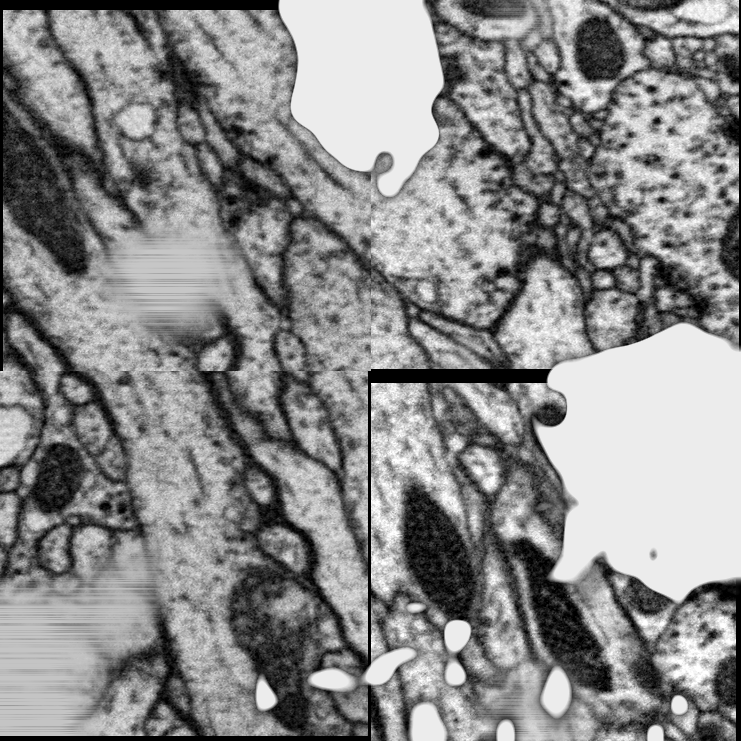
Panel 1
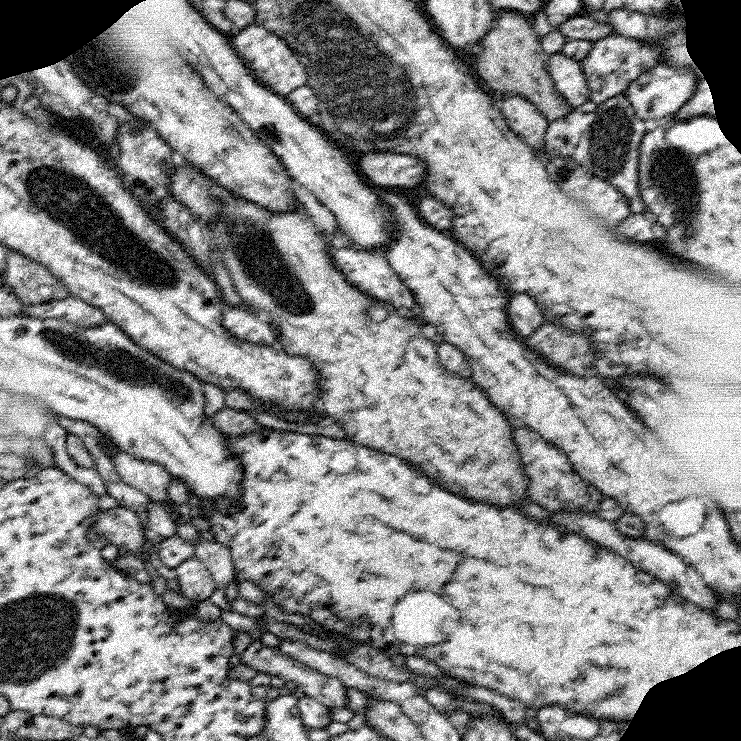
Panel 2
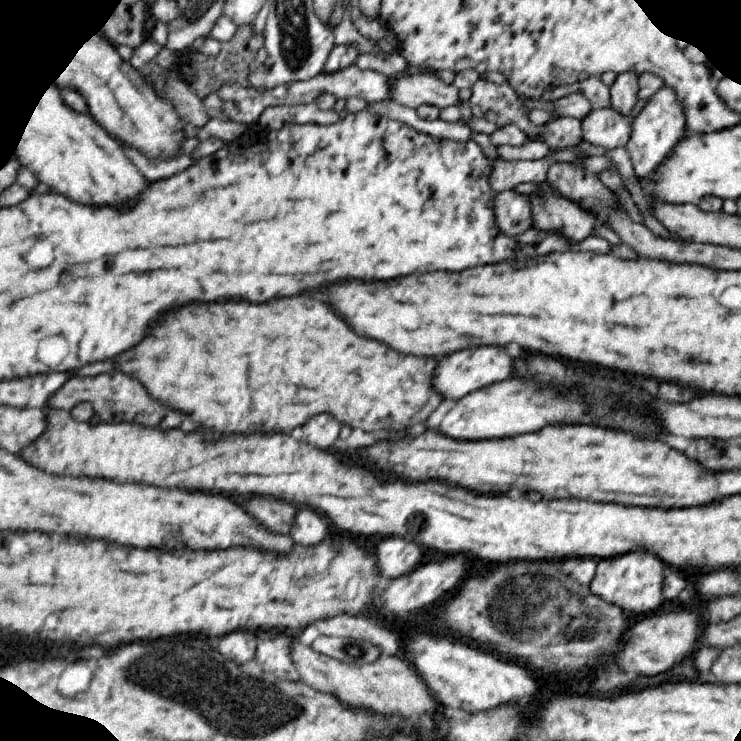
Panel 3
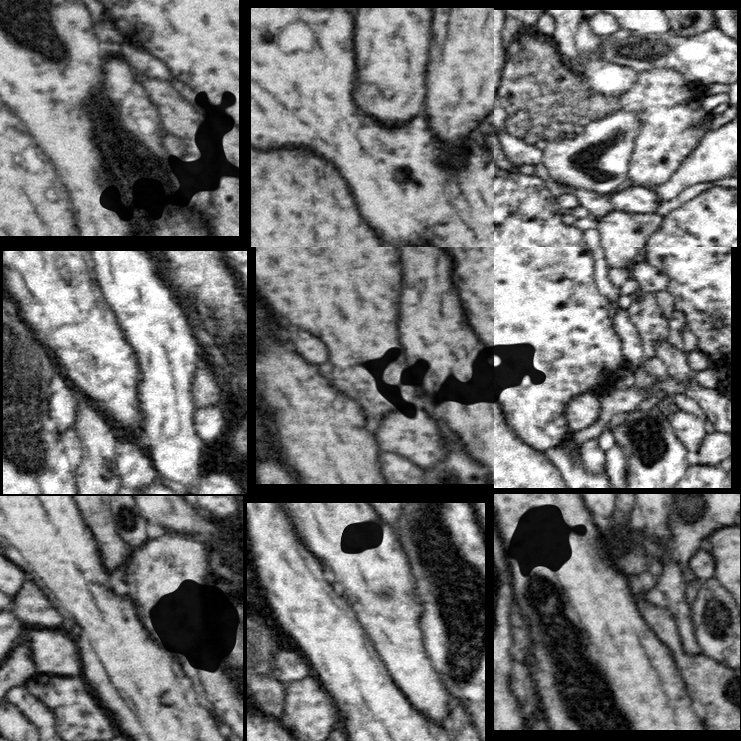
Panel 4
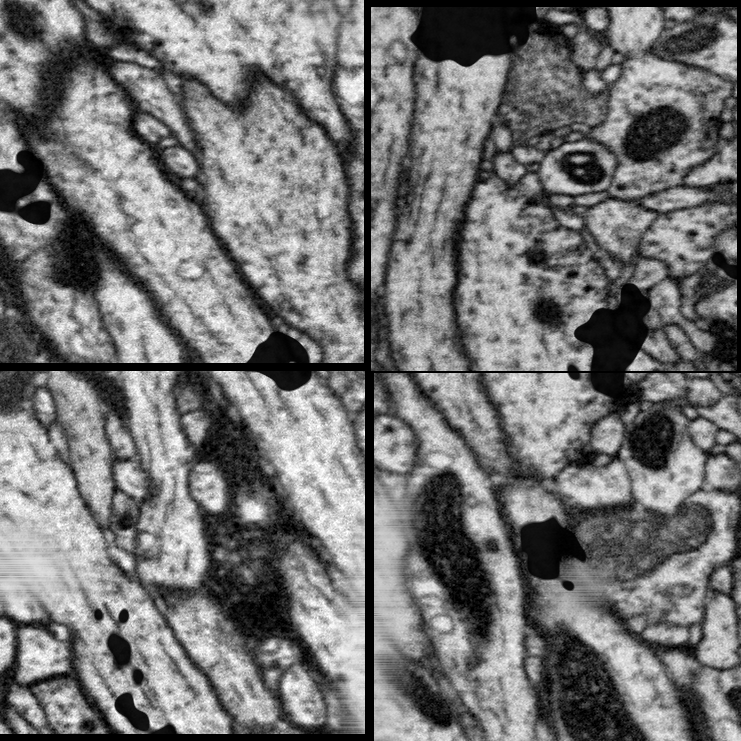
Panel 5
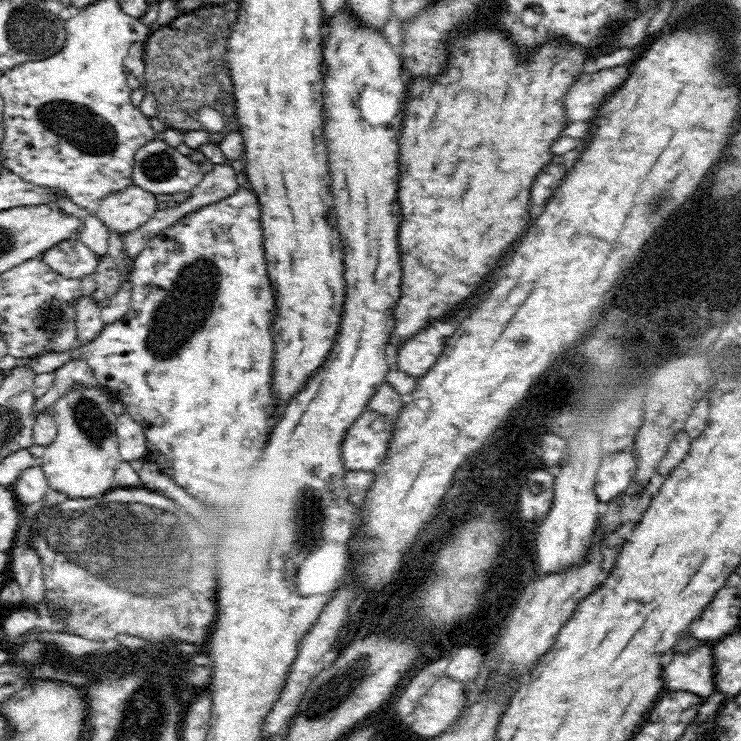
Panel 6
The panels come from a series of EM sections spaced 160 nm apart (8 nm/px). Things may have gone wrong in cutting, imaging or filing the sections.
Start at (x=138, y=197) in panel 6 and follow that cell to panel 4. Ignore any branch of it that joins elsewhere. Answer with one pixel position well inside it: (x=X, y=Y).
(x=623, y=236)

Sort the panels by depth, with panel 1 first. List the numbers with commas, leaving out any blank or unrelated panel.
1, 2, 3, 4, 5, 6

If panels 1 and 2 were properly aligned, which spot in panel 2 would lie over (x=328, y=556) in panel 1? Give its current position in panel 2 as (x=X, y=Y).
(x=334, y=178)

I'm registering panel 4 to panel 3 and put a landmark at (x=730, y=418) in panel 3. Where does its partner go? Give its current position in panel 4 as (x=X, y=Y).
(x=520, y=689)

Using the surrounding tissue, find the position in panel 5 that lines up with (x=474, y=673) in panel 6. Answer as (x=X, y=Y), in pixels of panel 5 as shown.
(x=260, y=665)

